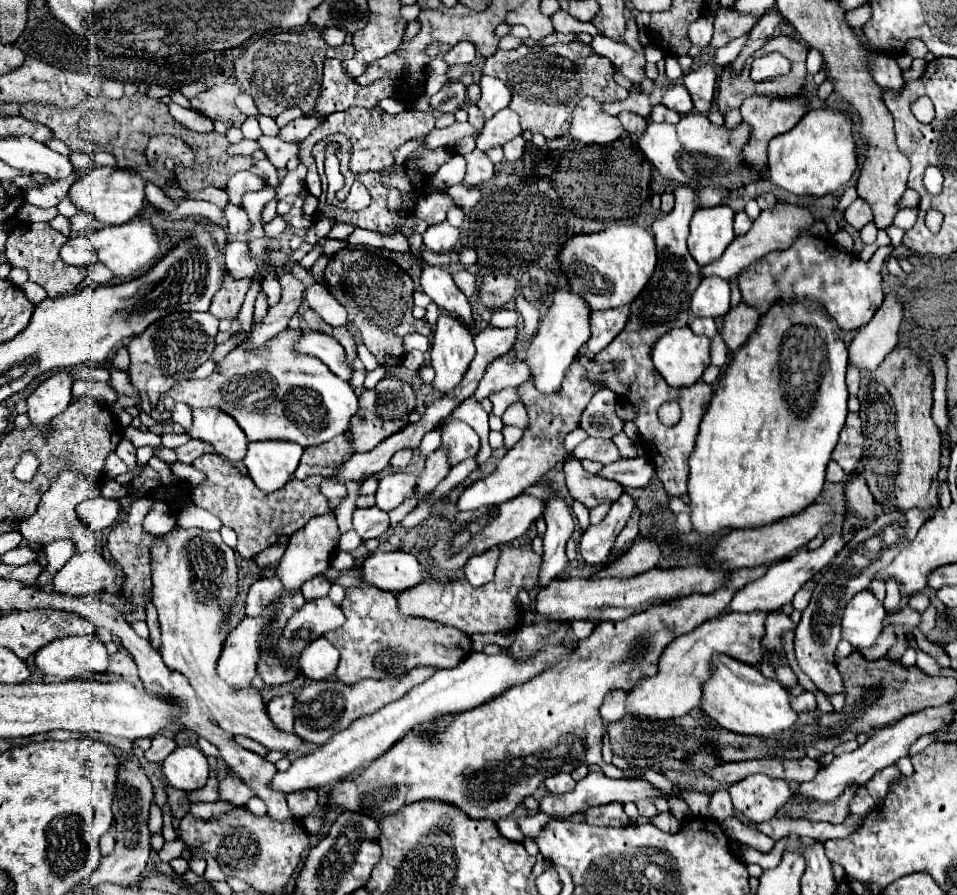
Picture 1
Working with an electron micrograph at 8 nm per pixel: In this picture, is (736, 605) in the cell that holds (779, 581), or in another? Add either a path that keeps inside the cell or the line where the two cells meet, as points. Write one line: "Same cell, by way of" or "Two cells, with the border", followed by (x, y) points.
Same cell, by way of (757, 591)

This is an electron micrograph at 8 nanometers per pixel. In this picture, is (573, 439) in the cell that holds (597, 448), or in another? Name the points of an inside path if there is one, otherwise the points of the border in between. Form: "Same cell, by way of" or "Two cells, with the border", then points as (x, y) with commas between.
Two cells, with the border (571, 453), (572, 450), (575, 447), (577, 447), (577, 445), (580, 445), (585, 439), (587, 439), (587, 437), (590, 436)

